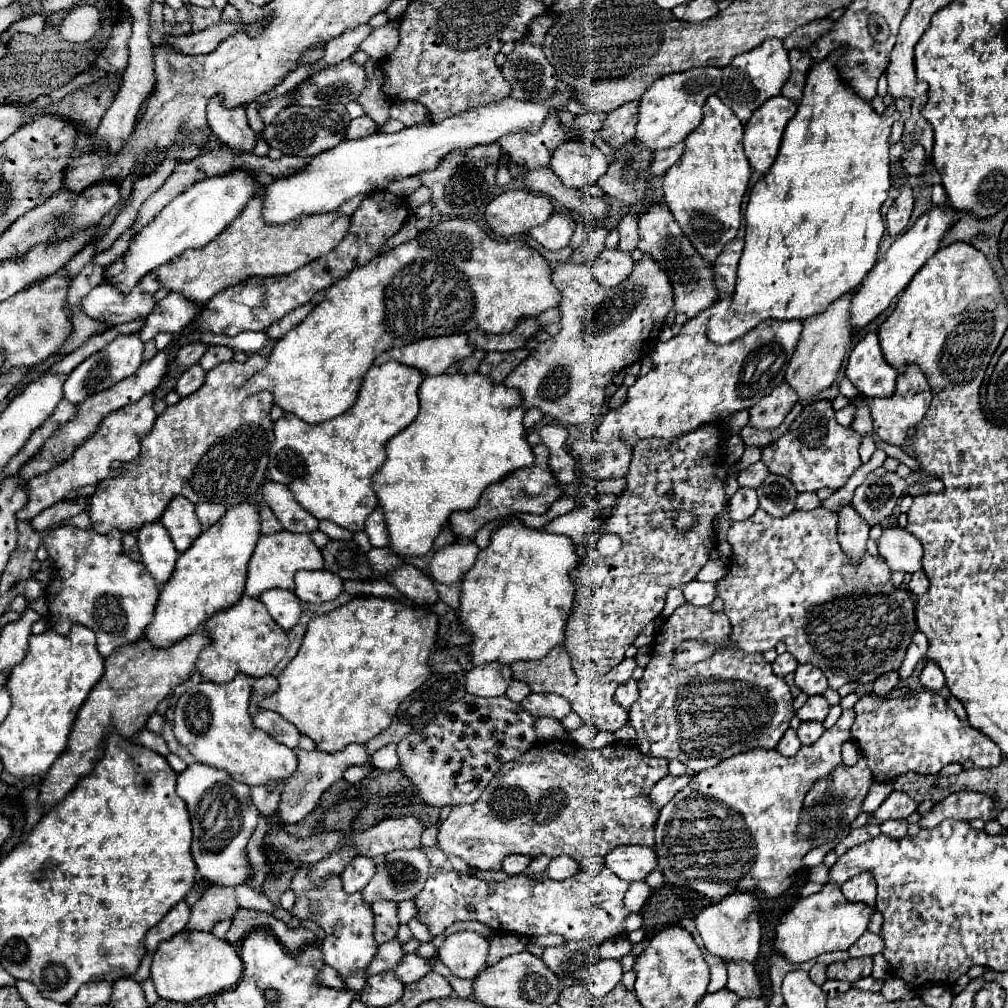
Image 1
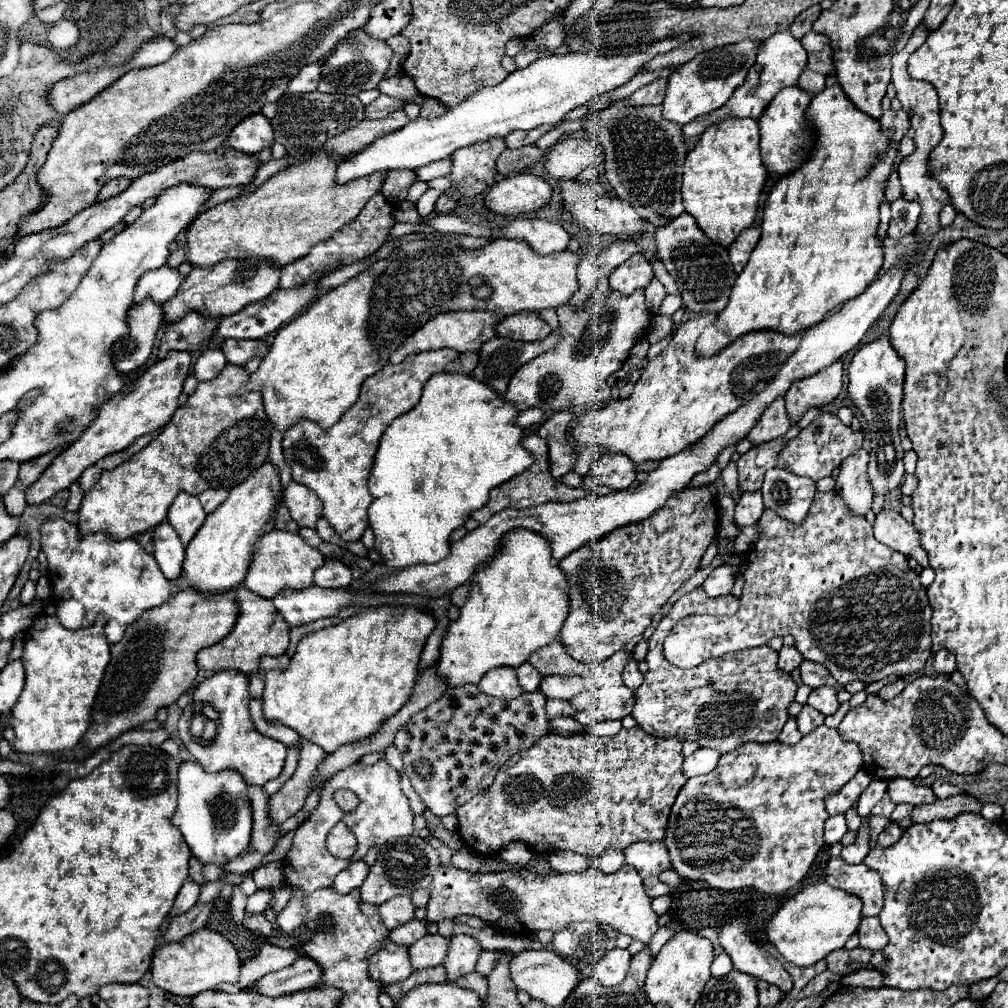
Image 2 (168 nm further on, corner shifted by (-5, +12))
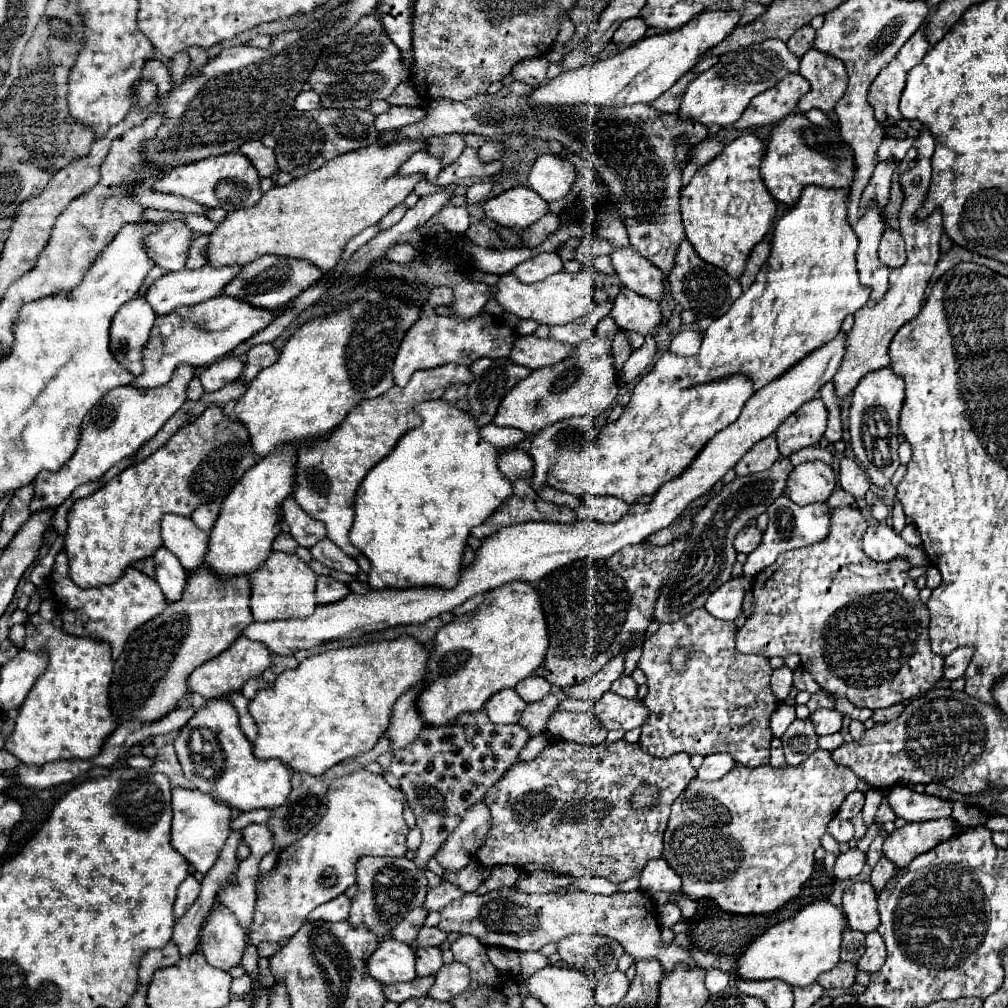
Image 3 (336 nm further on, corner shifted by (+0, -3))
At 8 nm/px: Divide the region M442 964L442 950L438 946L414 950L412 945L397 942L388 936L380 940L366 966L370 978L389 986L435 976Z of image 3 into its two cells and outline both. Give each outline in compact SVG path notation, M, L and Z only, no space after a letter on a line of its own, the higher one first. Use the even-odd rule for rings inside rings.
M391 936L380 940L366 966L370 978L376 979L383 986L417 978L414 948L412 945L395 941Z
M438 946L415 950L415 958L417 978L435 976L443 964L442 950Z

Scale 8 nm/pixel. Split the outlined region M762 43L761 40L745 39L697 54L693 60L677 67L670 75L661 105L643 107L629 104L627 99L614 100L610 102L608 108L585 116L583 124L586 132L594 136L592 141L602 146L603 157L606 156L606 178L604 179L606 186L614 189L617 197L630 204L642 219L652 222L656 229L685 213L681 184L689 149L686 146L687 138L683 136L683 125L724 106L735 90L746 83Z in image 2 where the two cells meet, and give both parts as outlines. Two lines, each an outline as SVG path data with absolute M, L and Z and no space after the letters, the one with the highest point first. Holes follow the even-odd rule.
M745 39L734 44L716 47L697 54L690 62L677 67L669 77L669 84L661 104L664 118L671 123L686 125L695 118L710 114L724 106L735 90L746 83L762 43L761 40Z
M627 99L614 100L608 108L598 112L588 113L584 118L584 128L592 141L603 148L606 156L606 178L608 188L614 189L617 197L627 202L642 219L652 222L657 228L670 223L675 217L685 213L681 195L683 167L688 154L687 138L683 136L683 125L671 123L663 115L661 105L636 106L627 103Z

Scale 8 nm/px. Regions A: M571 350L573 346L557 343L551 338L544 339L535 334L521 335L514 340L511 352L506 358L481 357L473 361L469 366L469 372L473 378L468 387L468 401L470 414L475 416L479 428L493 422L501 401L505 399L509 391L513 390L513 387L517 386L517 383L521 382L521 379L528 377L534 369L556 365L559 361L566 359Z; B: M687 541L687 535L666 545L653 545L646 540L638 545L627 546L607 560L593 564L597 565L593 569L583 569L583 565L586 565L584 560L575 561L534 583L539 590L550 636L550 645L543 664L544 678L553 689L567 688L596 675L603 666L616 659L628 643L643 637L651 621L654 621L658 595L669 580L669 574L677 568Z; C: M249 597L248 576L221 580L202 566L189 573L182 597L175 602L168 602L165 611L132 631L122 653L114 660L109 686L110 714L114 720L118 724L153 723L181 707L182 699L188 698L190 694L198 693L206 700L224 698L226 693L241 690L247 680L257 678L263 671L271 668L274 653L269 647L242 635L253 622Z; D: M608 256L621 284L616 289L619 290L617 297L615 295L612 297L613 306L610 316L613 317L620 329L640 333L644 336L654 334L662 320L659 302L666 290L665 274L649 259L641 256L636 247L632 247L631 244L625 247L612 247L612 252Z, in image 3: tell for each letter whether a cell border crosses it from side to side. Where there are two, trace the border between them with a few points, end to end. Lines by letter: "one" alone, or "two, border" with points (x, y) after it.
A: two, border (507, 356), (519, 364), (531, 370)
B: one
C: two, border (241, 633), (217, 656), (200, 664), (188, 676), (187, 687), (190, 693)
D: two, border (621, 285), (626, 285), (658, 302)

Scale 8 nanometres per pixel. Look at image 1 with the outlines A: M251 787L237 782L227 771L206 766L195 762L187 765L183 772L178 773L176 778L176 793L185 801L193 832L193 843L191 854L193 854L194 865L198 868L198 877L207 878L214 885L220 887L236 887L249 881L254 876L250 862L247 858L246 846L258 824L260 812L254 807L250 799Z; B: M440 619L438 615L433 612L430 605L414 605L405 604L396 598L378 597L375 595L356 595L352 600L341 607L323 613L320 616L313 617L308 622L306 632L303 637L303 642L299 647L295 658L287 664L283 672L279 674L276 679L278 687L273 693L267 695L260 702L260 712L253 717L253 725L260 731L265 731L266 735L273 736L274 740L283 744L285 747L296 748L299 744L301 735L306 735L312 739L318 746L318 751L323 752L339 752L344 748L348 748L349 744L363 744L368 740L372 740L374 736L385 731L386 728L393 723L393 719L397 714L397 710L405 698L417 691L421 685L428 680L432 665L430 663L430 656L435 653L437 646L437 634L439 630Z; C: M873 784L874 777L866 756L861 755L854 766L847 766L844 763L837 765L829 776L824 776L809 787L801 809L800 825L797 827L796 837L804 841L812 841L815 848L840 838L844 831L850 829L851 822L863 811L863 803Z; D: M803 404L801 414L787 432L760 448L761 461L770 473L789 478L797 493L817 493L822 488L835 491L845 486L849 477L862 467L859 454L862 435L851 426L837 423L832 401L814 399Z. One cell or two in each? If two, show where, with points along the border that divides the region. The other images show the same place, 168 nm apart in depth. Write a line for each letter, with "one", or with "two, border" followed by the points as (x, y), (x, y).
A: one
B: two, border (262, 709), (276, 711), (291, 722), (302, 734)
C: one
D: one

